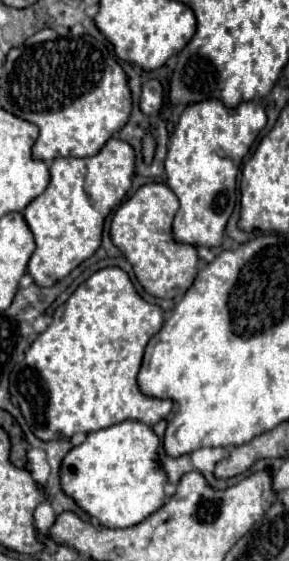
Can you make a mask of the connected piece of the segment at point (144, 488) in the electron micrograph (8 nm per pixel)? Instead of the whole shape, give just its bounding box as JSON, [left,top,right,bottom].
[61,421,165,529]

